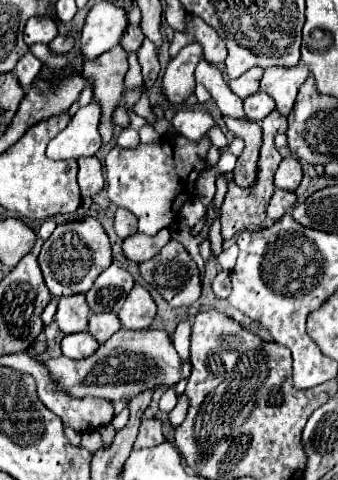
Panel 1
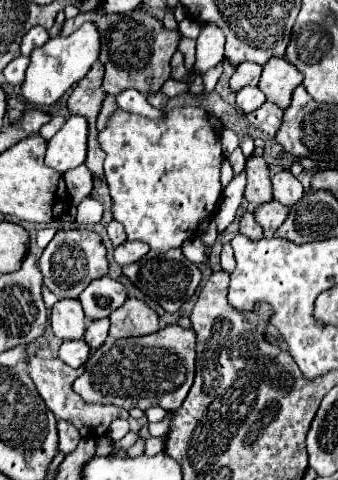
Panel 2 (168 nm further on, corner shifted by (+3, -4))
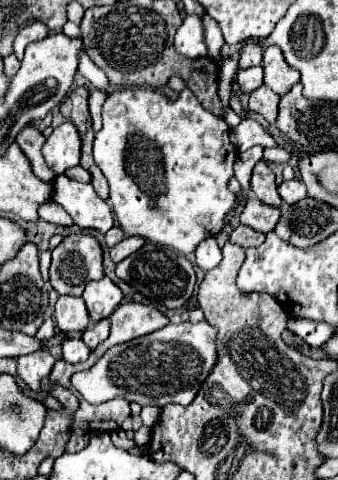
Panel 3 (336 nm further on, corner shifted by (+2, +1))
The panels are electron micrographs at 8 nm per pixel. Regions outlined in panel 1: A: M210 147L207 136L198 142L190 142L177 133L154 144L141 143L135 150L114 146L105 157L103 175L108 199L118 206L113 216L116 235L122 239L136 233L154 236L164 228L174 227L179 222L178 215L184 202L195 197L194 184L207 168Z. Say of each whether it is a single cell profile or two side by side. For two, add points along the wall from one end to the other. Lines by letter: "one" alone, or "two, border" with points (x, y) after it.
A: two, border (118, 207), (125, 207), (136, 216), (137, 232)

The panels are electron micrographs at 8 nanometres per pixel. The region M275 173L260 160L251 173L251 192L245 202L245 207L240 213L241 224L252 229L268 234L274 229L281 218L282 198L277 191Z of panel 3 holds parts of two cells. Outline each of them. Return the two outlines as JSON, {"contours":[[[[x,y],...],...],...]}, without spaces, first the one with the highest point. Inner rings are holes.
{"contours":[[[[258,161],[251,173],[251,192],[262,203],[281,208],[283,201],[277,191],[274,174],[266,161]]],[[[249,196],[245,207],[240,213],[241,224],[248,225],[252,229],[268,234],[274,229],[281,218],[281,208],[262,203],[256,196]]]]}

